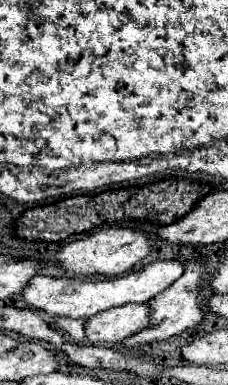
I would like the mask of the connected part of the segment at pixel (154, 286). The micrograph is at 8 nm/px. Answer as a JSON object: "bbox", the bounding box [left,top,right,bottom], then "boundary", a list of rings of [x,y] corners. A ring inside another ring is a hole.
{"bbox":[22,260,184,318],"boundary":[[[156,260],[152,264],[142,266],[136,272],[128,272],[114,278],[54,278],[54,276],[36,276],[24,290],[22,300],[30,308],[40,308],[52,316],[70,316],[70,318],[90,318],[98,312],[104,312],[114,306],[130,304],[130,302],[148,302],[156,294],[164,292],[172,286],[180,274],[184,272],[182,260]]]}

